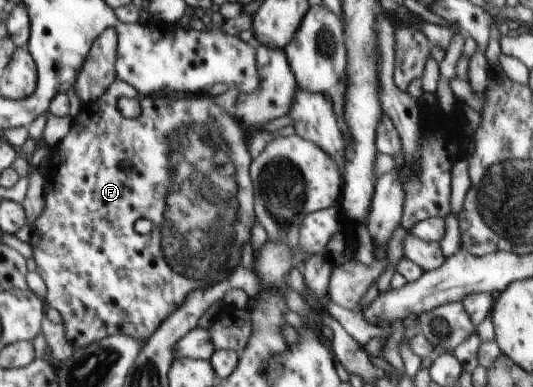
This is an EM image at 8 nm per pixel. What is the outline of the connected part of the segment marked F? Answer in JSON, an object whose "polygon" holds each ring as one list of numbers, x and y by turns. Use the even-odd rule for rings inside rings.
{"polygon":[[120,77,112,82,112,85,96,100,94,103,86,103,82,105,80,112,76,117,71,119,71,129,66,138,54,149,52,149,49,157,48,164,46,165,46,169,44,169,44,179,46,182,45,185,45,201,44,201,44,211,38,220,34,223,32,227,32,235,28,243,32,247,34,252,33,258,36,261,36,272,40,274,42,280,46,284,46,288,48,289,48,295,44,299,46,306,49,308,55,308,56,311,60,313,62,317,62,324,65,328,65,335,68,339,68,342,73,346,74,349,84,348,91,343,100,341,102,338,108,336,115,336,116,334,126,334,130,337,133,337,135,340,141,340,145,342,157,329,158,326,173,312,176,311,187,298,187,295,198,288,206,288,208,286,212,286,218,282,226,281,228,279,230,272,237,267,241,262,242,248,245,243,250,243,250,231,252,229,252,225,254,225,255,220,255,209,254,209,254,188,251,180,250,167,253,162,253,157,249,152,247,146,247,137,250,137,251,130,248,129,245,125,242,125,236,117,232,114,227,114,224,110,221,110,220,107,212,107,212,97,205,92,196,94,190,94,188,97,186,96,178,96,174,95,158,95,156,97,152,96,142,96,140,97,139,91,131,85,128,85,125,81,122,81],[120,97,135,97,139,99,140,103,140,114,136,118,126,118,122,116,122,113,118,110,118,99],[138,219,150,219,152,221,154,227,151,229,151,232,148,232,146,235,140,234,134,230,134,223,138,221]]}

